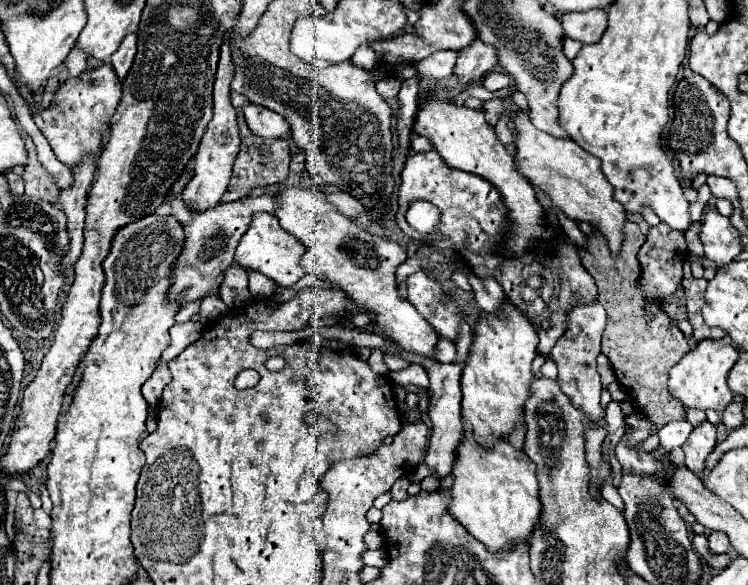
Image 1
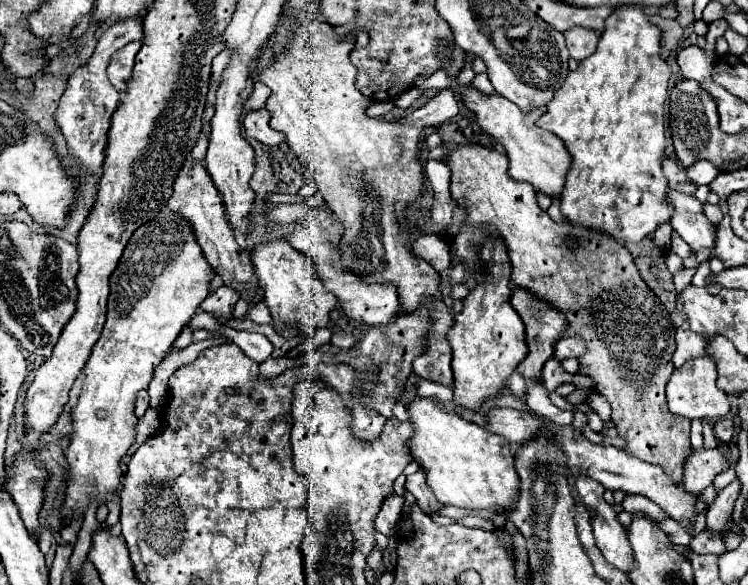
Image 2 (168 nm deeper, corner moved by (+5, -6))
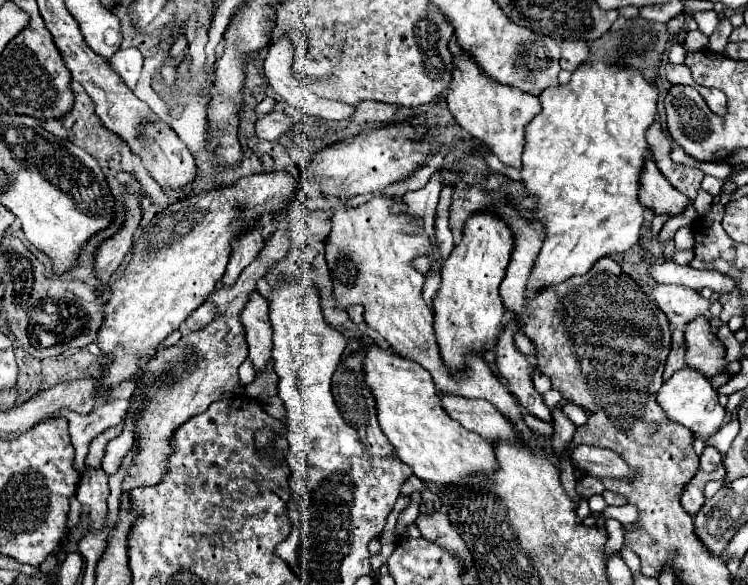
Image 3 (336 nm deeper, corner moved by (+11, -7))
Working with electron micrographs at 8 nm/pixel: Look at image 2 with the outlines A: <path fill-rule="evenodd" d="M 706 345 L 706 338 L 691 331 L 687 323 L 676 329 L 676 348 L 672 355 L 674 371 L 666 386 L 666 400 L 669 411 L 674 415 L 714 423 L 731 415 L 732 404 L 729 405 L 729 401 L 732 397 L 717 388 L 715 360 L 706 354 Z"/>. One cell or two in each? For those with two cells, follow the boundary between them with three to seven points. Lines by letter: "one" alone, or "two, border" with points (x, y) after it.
A: two, border (705, 353), (703, 356), (690, 358), (679, 368), (674, 369)

